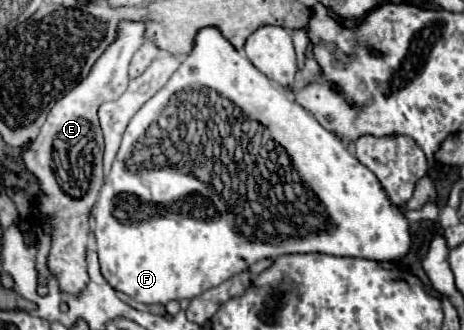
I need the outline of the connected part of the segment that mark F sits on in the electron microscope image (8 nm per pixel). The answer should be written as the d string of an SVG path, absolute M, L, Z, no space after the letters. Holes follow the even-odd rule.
M217 28L199 30L191 54L183 60L183 64L169 78L169 82L131 118L113 168L101 188L101 200L97 200L95 204L93 218L93 236L97 242L97 254L103 276L115 290L125 292L143 304L167 304L171 300L195 298L201 292L215 288L231 276L247 270L263 258L321 252L331 256L355 256L377 262L395 262L401 260L411 248L409 220L389 202L375 174L363 164L359 164L359 160L347 152L345 144L335 134L327 132L309 112L295 104L295 100L289 100L289 96L281 88L277 88L267 76L263 76L241 52L235 52L235 48L231 48L231 44L223 40L223 36L219 36ZM239 222L243 222L243 230L237 230Z

